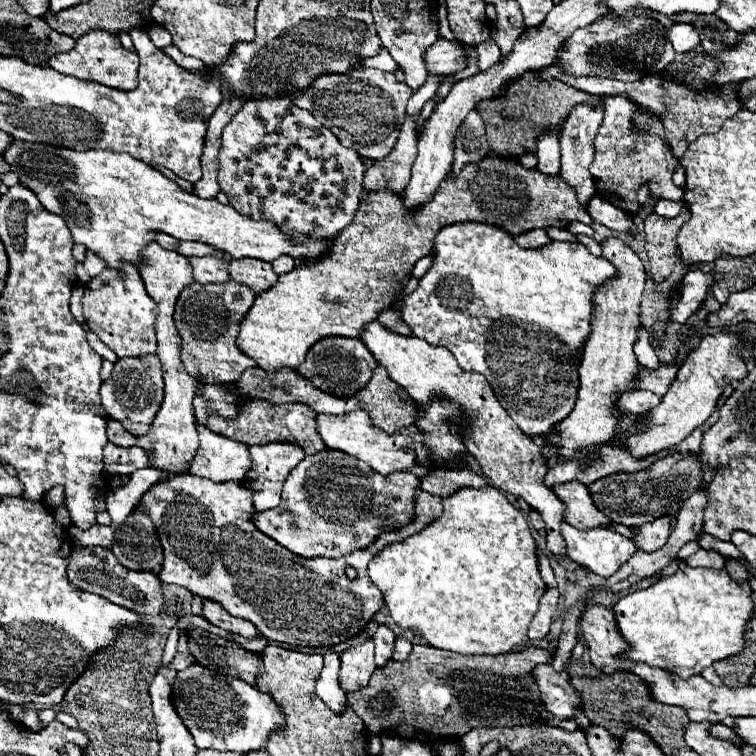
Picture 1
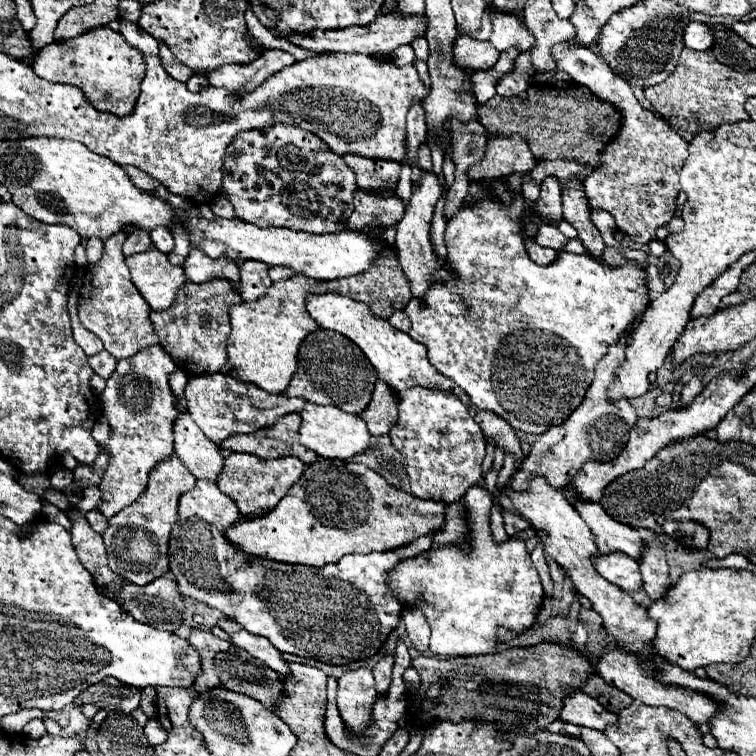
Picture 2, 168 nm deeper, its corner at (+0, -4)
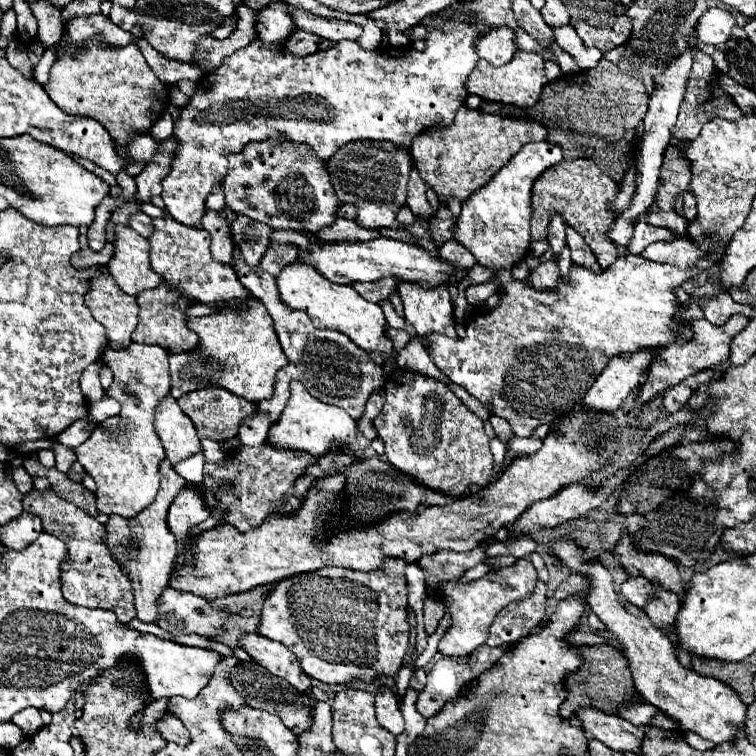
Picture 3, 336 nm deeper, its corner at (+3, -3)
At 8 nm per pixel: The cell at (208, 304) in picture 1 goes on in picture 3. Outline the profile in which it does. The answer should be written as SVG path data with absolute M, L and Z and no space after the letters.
M158 285L156 289L140 291L136 295L136 303L138 303L140 311L138 311L138 327L132 333L132 341L146 343L146 345L160 345L168 353L184 353L184 351L190 351L198 343L196 335L186 327L184 313L192 305L192 303L188 303L188 299L186 301L176 299L176 295L172 295L172 291L168 291L168 287Z

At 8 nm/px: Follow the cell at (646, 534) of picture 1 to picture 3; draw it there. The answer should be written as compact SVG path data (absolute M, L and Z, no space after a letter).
M654 587L656 591L656 599L652 599L652 603L648 603L648 607L644 607L644 611L648 613L650 621L660 629L670 633L680 609L680 603L676 599L676 595L672 595L670 591L664 591L662 587Z

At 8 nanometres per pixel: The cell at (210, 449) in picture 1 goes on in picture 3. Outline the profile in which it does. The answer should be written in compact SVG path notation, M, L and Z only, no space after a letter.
M166 395L154 409L154 429L170 463L178 463L194 453L200 453L200 439L192 421L180 411L176 399Z

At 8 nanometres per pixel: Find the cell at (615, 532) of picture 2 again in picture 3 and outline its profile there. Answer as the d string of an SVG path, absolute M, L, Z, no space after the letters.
M626 531L614 551L614 555L618 557L620 565L626 569L628 575L638 575L638 577L646 577L650 583L658 583L664 589L672 591L678 595L678 599L684 597L684 583L678 575L678 567L672 559L666 559L664 555L648 555L642 551L636 551L636 547L632 547L632 537Z

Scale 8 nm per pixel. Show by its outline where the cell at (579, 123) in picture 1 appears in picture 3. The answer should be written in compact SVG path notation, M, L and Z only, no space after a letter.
M566 227L566 241L568 241L568 247L570 247L570 257L572 257L572 263L574 265L580 265L580 267L586 267L594 273L600 273L600 265L596 263L596 257L592 257L592 251L590 247L584 243L584 239L572 229L572 227Z

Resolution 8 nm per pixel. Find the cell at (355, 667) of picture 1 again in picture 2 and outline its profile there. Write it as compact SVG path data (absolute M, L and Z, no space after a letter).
M371 668L347 670L339 678L337 708L351 732L363 734L363 730L369 726L371 706L375 698L377 698L377 690Z

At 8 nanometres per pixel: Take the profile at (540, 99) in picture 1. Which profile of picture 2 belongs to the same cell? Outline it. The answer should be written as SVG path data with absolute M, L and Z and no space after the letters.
M581 86L579 90L559 88L549 92L535 92L531 90L527 98L519 96L493 96L489 102L477 108L479 122L491 130L499 132L501 136L519 134L527 140L533 156L537 160L575 160L577 164L593 166L599 164L599 152L607 140L615 136L619 130L619 114L609 102L599 100L587 88Z

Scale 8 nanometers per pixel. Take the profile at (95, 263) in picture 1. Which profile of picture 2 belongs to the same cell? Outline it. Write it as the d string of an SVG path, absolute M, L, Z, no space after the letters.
M87 240L87 260L89 264L97 264L101 260L101 254L103 254L103 242L101 240Z

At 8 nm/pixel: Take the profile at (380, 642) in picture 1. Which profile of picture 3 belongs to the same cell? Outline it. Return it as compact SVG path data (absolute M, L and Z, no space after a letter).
M386 687L376 693L376 719L392 735L400 735L404 731L404 719L398 709L396 695Z

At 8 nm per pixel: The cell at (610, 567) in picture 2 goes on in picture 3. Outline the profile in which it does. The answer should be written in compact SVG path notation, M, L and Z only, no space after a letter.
M628 575L628 579L626 579L624 585L622 585L622 595L624 595L632 605L644 609L646 601L654 595L654 589L652 589L652 585L650 585L646 579Z

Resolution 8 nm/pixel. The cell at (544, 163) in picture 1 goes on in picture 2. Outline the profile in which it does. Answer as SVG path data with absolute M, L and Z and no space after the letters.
M547 176L541 182L541 194L537 200L537 208L539 212L543 212L545 222L557 224L563 218L561 216L561 186L555 176Z

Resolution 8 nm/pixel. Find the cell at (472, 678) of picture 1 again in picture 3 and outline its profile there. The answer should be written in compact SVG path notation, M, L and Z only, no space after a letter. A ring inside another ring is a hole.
M610 645L578 647L578 651L584 657L584 665L582 665L580 671L568 675L568 681L566 681L568 699L560 707L564 719L572 717L576 711L580 711L584 707L594 707L598 711L604 711L604 713L610 713L610 715L618 715L620 705L628 705L632 701L640 701L640 693L636 691L634 679L630 675L628 659L624 657L622 651L618 651L618 649L610 647ZM588 659L590 659L590 673L588 673ZM572 693L574 693L574 699L572 699Z

